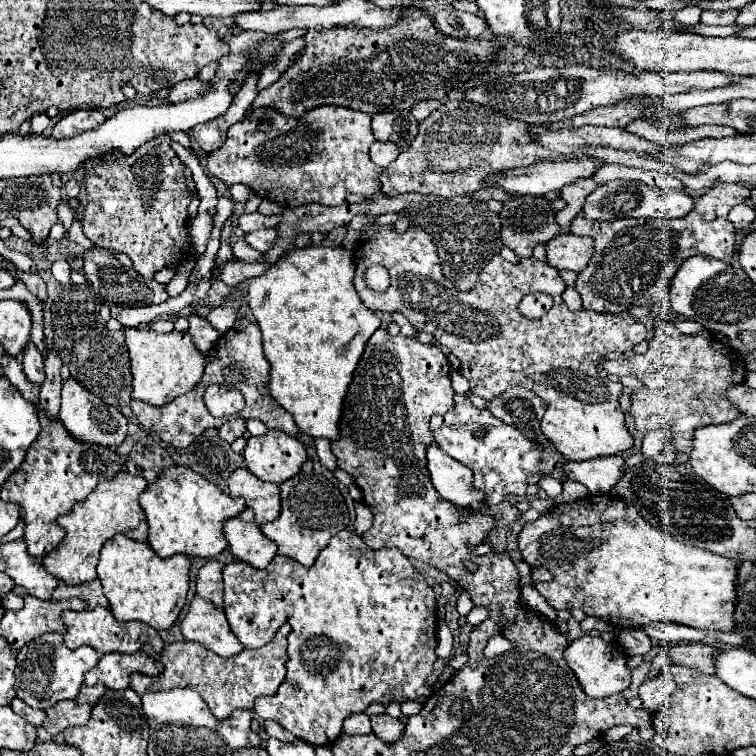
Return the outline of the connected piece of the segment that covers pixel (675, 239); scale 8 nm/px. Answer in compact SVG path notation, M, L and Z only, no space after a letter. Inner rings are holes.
M716 184L708 188L708 194L702 194L694 200L692 212L676 220L654 220L654 218L622 218L614 222L588 222L582 216L576 216L572 222L572 232L578 236L590 236L594 240L594 254L588 266L576 278L576 290L582 298L582 308L596 310L604 314L622 314L634 306L652 306L658 302L658 294L666 290L684 260L690 256L702 254L722 262L732 262L736 248L736 230L728 220L728 212L744 202L750 196L750 190L740 184Z

